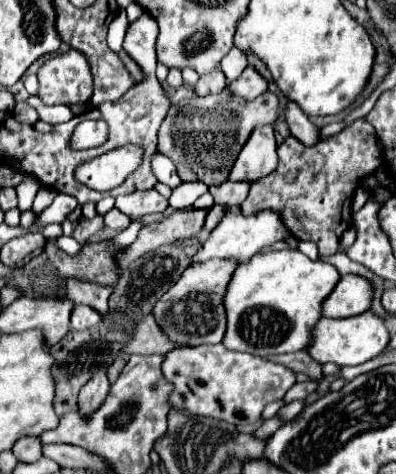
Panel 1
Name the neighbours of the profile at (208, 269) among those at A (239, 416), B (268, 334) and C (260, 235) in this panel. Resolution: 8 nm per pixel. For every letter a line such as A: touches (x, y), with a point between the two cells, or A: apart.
A: touches (199, 344)
B: touches (222, 303)
C: touches (215, 259)

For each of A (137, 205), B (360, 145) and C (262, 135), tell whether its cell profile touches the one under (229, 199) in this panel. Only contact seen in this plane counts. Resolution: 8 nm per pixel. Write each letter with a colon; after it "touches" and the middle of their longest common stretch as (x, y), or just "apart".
A: apart
B: touches (246, 197)
C: touches (238, 181)

